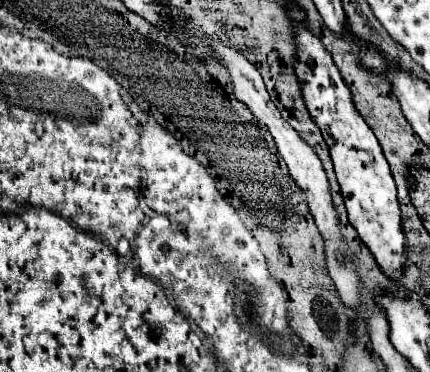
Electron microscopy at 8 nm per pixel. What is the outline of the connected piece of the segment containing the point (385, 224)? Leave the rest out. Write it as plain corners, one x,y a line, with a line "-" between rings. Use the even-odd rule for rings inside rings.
302,26
296,32
296,38
298,38
296,40
298,60
294,64
296,76
300,78
308,112
310,116
314,116
314,122
322,130
326,144
330,148
330,156
332,156
338,184
344,196
344,204
348,208
348,220
356,228
358,236
368,246
368,250
374,254
380,270
390,280
400,282
406,268
406,260
408,260
406,234
402,230
402,212
400,212
400,204
396,196
396,182
390,174
390,166
370,126
356,112
350,90
344,84
330,54
306,30
306,26

